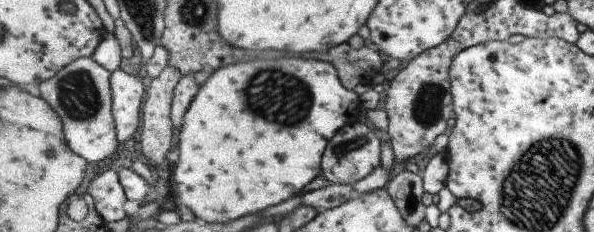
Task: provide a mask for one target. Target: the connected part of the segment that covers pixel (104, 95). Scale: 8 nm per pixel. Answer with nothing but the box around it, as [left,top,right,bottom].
[38,57,121,163]

